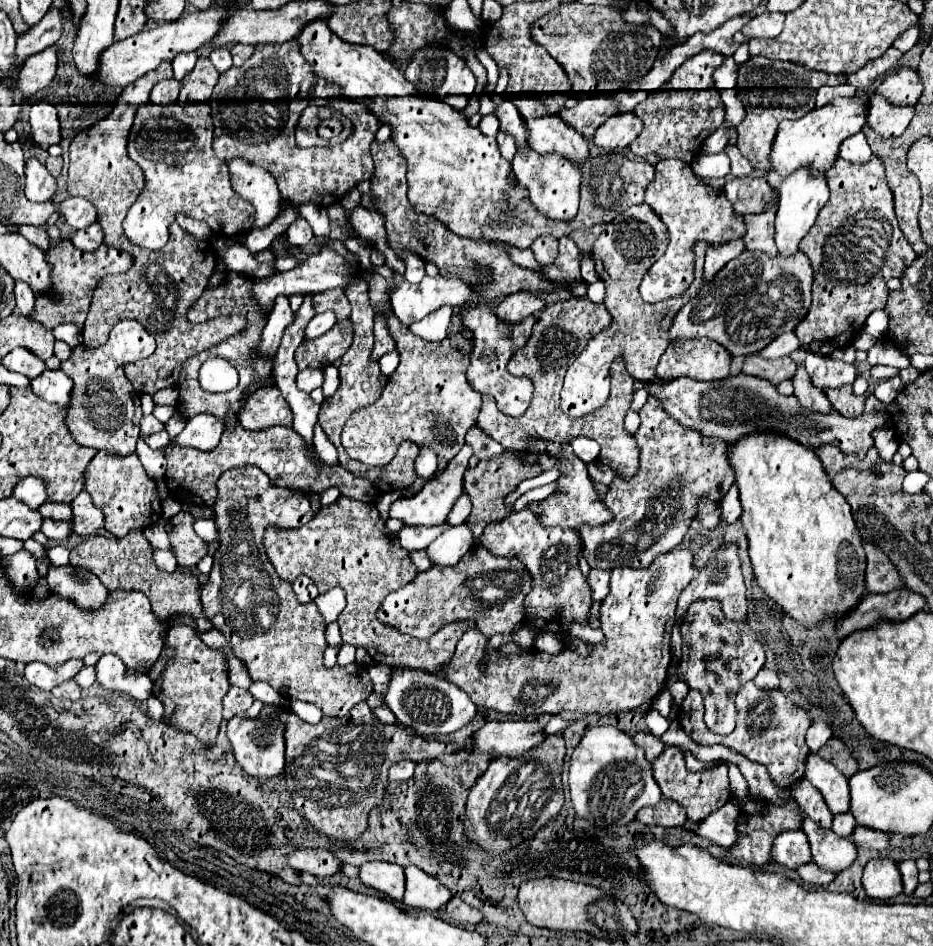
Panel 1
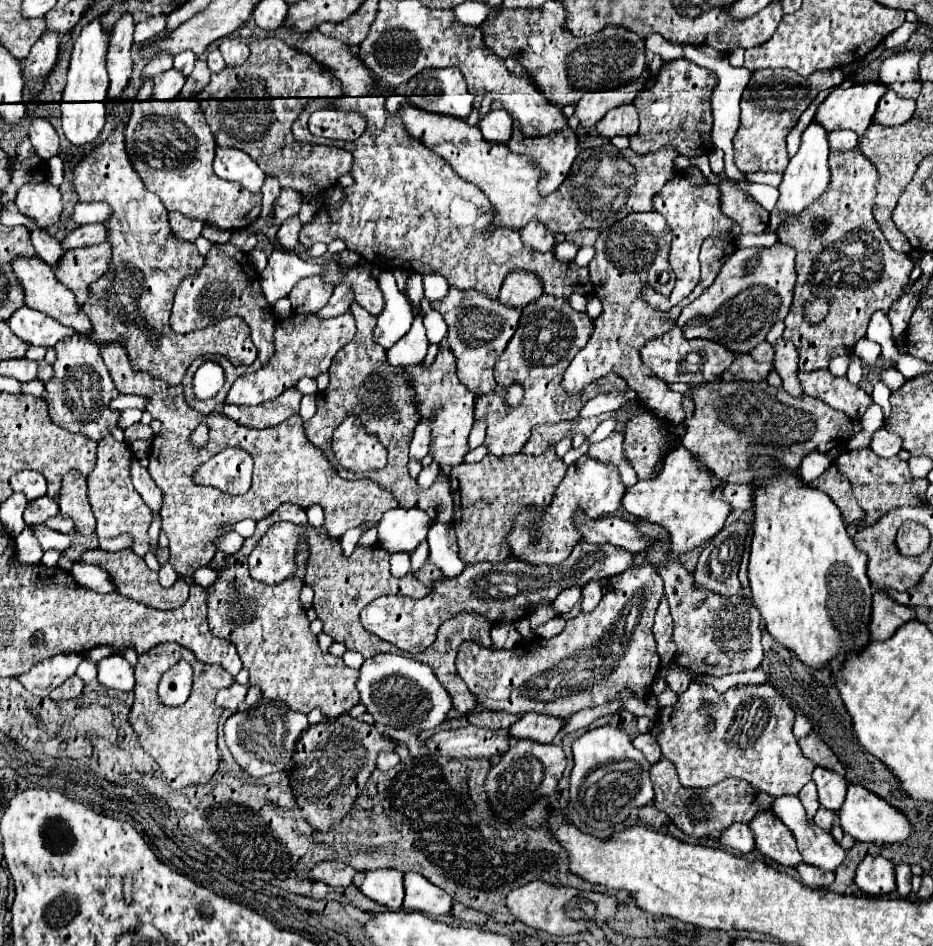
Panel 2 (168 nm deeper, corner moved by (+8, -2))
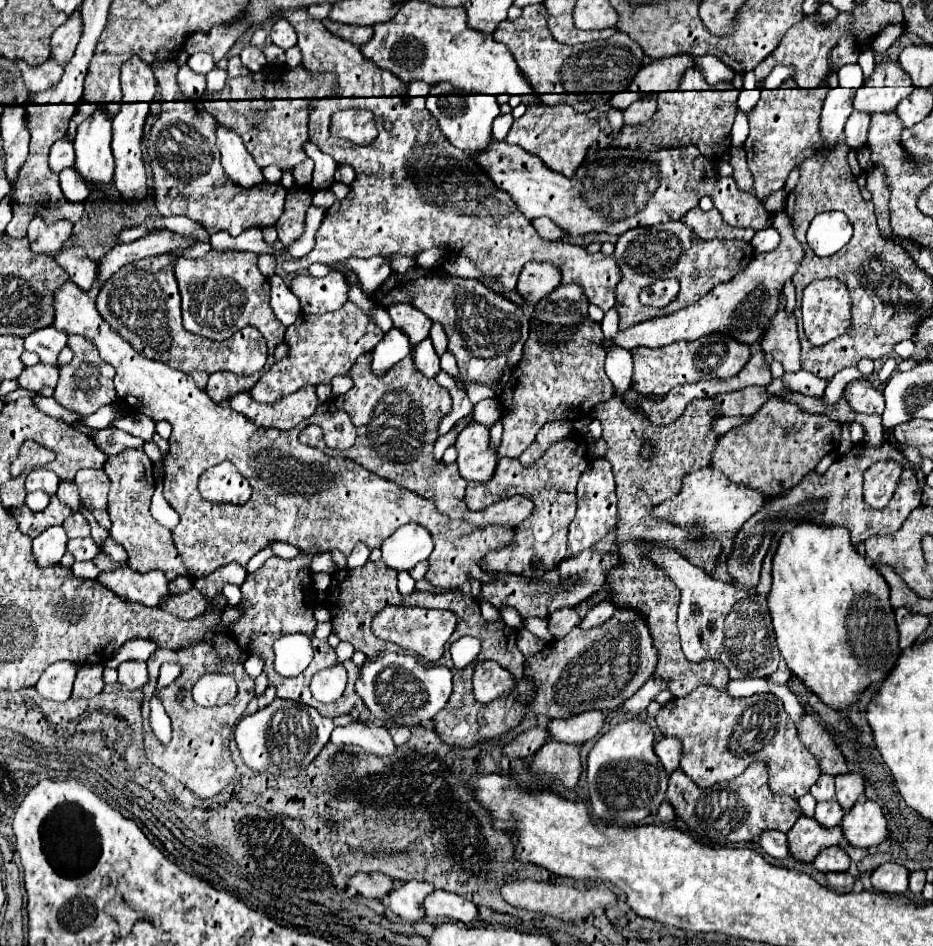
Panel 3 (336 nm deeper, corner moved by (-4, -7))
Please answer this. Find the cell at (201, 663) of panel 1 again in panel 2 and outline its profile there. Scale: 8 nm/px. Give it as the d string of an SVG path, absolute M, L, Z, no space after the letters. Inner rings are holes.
M169 642L159 644L139 656L139 664L135 666L135 702L131 708L131 726L135 734L139 736L139 742L147 754L153 756L153 760L161 766L167 782L171 788L181 790L187 786L207 784L219 764L217 754L217 722L223 712L215 704L215 694L221 688L227 688L233 684L233 678L227 670L221 666L211 664L199 664L197 658L183 646ZM179 660L187 660L193 666L193 690L191 698L177 708L163 706L157 698L157 682L163 672L167 672L173 664Z

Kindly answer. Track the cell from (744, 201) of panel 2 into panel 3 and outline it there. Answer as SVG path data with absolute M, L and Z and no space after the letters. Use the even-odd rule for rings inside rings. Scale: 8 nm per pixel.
M497 139L491 141L491 147L487 147L483 155L475 155L475 161L495 187L511 195L515 207L529 221L535 217L549 217L569 235L621 235L635 227L679 221L689 209L697 207L699 199L705 195L713 197L715 207L733 227L759 231L773 225L771 213L755 199L755 193L739 191L733 177L721 177L713 169L713 163L691 145L655 153L637 153L619 147L599 149L583 161L573 179L549 167L541 169L541 159L537 155Z

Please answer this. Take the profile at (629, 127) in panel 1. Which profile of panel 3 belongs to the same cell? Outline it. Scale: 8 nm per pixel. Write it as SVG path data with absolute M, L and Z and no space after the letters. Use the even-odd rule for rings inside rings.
M651 97L651 99L639 99L637 103L633 103L631 107L627 107L623 111L625 123L629 127L641 127L643 123L647 123L647 119L651 119L651 115L655 113L655 109L657 109L655 97Z

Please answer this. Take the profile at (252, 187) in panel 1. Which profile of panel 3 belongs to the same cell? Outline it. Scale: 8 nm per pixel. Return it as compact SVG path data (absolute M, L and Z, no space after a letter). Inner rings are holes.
M221 125L217 127L217 149L221 151L221 165L233 183L245 189L265 183L263 171L251 159L239 135L235 135L231 129Z

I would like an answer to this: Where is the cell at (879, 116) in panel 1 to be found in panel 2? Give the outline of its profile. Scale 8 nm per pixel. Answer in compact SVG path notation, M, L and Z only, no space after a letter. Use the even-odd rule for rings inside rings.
M887 90L877 106L873 122L881 126L901 126L913 116L913 112L915 112L915 100L901 98L893 90Z

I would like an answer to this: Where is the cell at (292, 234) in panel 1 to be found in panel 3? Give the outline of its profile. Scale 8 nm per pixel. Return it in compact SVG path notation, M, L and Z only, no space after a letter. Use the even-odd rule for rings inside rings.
M295 185L287 191L285 211L281 219L275 223L275 229L279 233L279 241L283 247L293 245L305 231L305 213L311 205L313 189L309 185Z

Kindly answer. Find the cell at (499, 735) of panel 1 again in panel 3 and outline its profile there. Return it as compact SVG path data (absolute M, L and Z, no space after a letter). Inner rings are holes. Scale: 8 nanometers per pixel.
M587 711L567 719L551 719L547 725L547 733L553 741L579 745L593 739L603 727L605 715L601 711Z

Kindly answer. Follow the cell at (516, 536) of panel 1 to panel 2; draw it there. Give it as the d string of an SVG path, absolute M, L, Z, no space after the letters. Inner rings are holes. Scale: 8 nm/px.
M581 456L575 464L567 468L567 474L563 482L559 484L559 490L555 492L555 502L551 502L551 510L543 514L541 518L541 538L537 542L531 542L531 534L523 530L527 524L527 518L531 518L531 510L523 510L523 518L515 522L515 530L511 532L511 552L515 558L525 560L529 564L547 564L547 566L557 566L567 556L571 554L573 546L583 538L581 532L575 526L575 514L583 512L591 520L603 518L613 514L615 510L621 508L621 498L625 494L625 486L619 478L619 470L611 464L603 464L591 456Z

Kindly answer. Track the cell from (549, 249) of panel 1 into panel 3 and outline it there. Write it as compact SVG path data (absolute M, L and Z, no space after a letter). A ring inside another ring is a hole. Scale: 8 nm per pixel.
M539 217L539 219L533 219L531 223L537 229L537 233L547 241L559 241L563 237L563 231L549 217Z

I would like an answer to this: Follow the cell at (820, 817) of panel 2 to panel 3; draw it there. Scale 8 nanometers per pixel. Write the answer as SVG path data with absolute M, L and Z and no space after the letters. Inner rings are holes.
M837 801L817 803L817 809L815 809L815 819L817 819L823 827L837 827L837 825L841 825L841 819L843 819L843 809L839 807L839 803L837 803Z

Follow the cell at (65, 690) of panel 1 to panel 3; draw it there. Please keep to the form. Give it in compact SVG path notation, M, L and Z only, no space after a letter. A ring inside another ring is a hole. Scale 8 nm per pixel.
M99 663L99 667L81 665L71 697L73 699L87 699L87 697L93 697L93 695L101 693L101 689L103 689L101 673L103 673L103 665L101 663Z

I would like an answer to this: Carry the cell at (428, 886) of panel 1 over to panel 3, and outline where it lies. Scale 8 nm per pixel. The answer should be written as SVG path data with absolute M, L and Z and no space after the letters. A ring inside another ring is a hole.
M439 889L427 895L423 907L427 911L427 917L445 917L461 923L471 923L477 919L477 907L471 901Z

